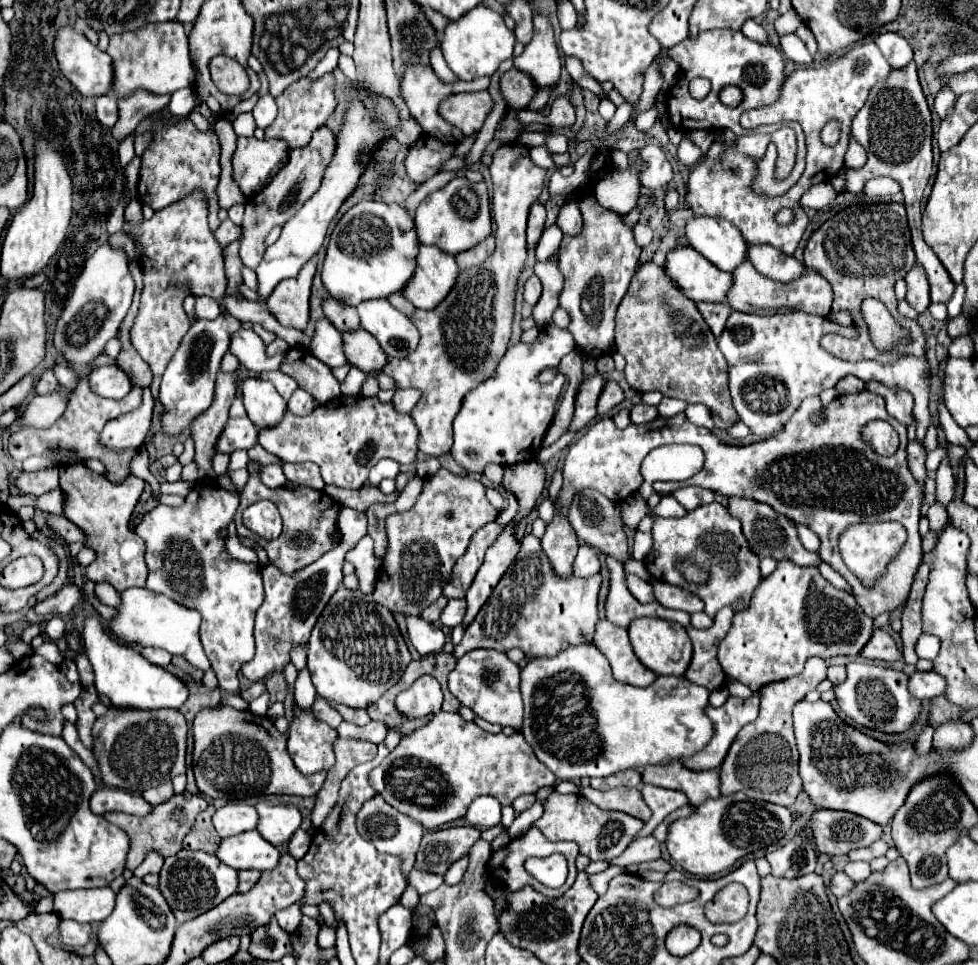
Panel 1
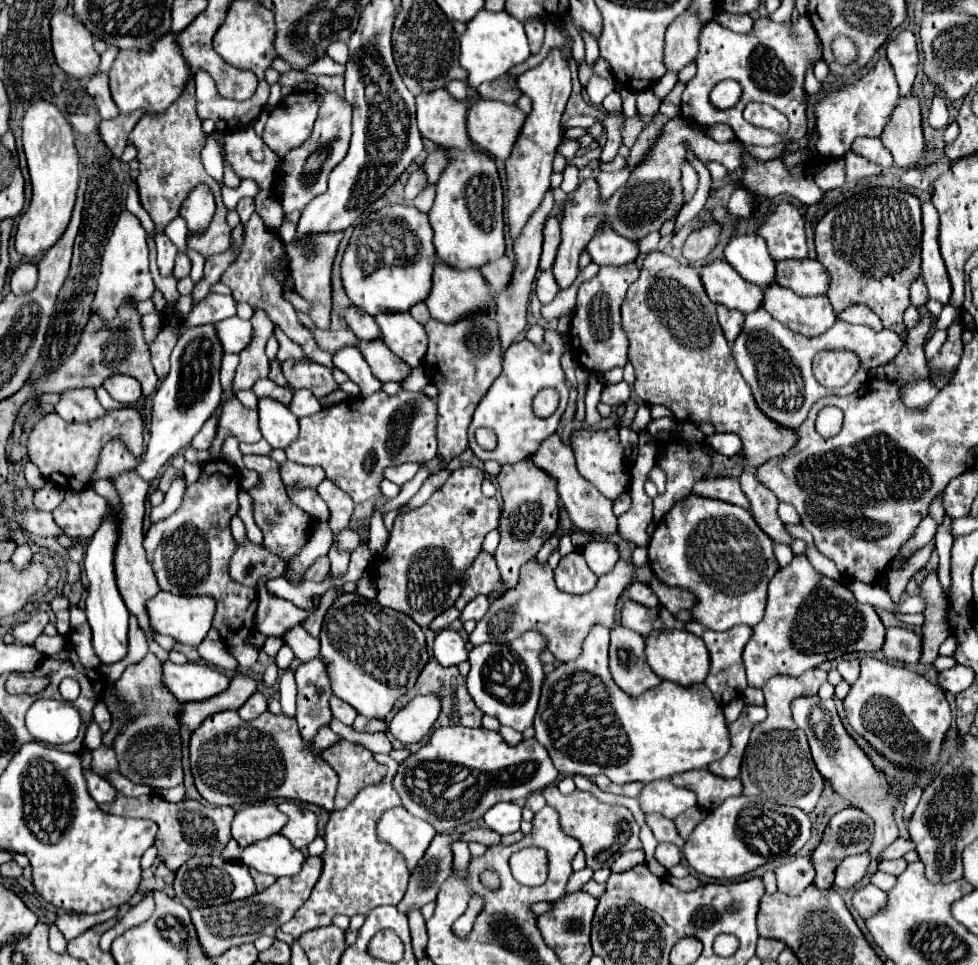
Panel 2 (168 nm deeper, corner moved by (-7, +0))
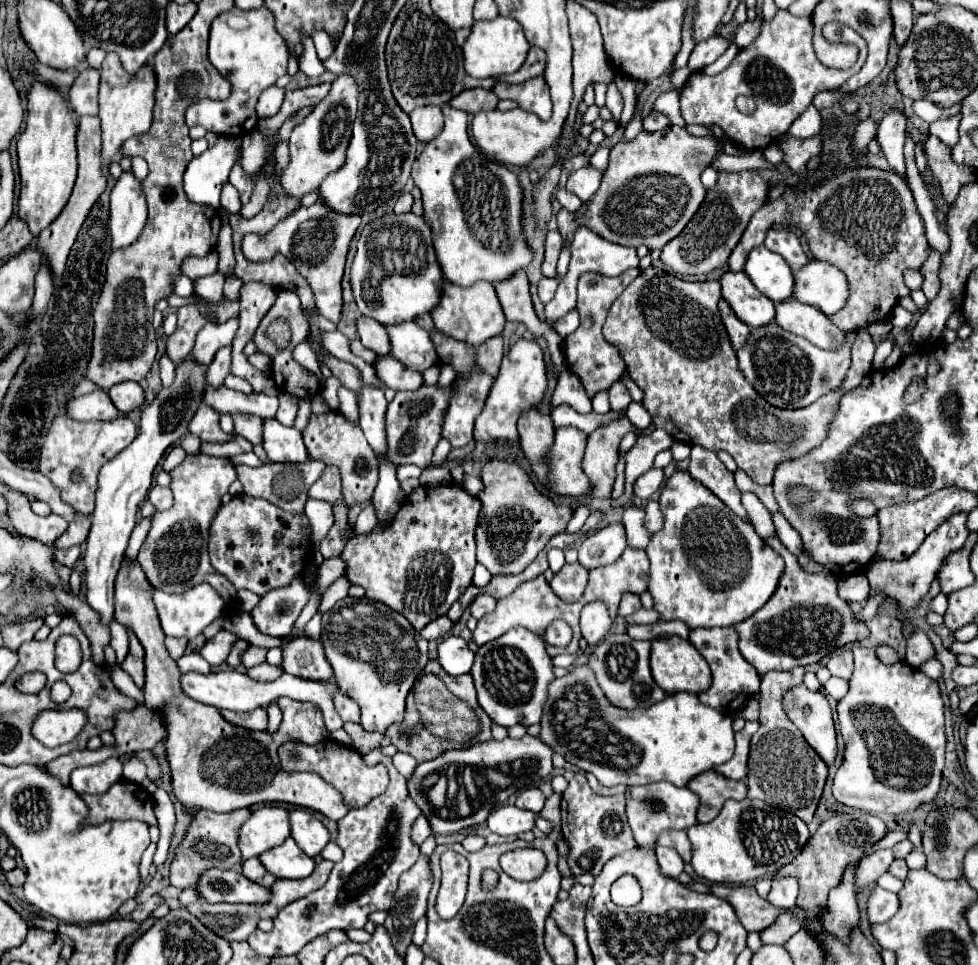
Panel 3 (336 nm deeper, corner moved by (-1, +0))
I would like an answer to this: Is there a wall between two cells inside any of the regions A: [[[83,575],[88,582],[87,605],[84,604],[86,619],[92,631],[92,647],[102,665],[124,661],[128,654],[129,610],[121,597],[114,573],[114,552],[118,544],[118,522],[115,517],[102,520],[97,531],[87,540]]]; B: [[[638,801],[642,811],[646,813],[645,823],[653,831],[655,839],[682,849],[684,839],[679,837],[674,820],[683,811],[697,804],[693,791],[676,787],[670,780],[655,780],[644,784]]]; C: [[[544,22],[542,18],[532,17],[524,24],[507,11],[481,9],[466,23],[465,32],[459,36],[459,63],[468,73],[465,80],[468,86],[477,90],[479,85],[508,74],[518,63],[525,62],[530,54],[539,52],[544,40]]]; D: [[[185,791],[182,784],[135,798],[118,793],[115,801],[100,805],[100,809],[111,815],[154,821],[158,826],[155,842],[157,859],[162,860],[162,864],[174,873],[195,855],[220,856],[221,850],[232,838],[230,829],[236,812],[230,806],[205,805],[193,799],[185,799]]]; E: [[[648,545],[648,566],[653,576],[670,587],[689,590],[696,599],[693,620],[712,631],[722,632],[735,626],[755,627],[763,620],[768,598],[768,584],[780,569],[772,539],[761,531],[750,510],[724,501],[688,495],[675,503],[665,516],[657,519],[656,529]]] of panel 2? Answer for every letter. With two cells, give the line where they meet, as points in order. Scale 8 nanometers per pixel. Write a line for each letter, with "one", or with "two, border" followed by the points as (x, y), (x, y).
A: one
B: two, border (646, 814), (652, 812), (661, 813), (666, 818), (673, 820)
C: two, border (524, 24), (523, 28), (530, 53)
D: two, border (156, 792), (172, 802), (184, 798)
E: one

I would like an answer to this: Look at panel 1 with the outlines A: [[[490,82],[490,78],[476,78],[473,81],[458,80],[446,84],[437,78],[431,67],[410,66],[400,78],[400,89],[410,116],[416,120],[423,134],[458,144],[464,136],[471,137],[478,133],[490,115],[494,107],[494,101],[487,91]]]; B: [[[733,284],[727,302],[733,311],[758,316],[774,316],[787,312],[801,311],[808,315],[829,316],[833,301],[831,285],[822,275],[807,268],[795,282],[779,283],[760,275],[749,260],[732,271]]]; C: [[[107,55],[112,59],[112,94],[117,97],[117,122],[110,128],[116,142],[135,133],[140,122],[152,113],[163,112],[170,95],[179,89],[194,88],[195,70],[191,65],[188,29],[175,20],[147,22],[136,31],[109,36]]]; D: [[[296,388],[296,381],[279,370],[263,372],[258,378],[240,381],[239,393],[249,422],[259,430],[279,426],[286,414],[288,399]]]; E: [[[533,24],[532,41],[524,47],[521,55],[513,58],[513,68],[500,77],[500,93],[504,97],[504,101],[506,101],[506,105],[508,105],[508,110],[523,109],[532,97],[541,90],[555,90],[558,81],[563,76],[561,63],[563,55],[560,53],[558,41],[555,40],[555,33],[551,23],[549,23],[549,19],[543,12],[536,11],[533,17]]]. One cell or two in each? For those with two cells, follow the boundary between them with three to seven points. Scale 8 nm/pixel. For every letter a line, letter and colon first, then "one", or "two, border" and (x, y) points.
A: two, border (486, 90), (450, 94), (438, 107), (439, 114), (465, 135)
B: one
C: two, border (169, 96), (167, 94), (153, 94), (147, 90), (137, 89), (130, 96), (118, 99)
D: two, border (259, 377), (269, 381), (286, 402)
E: two, border (513, 68), (521, 70), (531, 80), (530, 82), (536, 92)

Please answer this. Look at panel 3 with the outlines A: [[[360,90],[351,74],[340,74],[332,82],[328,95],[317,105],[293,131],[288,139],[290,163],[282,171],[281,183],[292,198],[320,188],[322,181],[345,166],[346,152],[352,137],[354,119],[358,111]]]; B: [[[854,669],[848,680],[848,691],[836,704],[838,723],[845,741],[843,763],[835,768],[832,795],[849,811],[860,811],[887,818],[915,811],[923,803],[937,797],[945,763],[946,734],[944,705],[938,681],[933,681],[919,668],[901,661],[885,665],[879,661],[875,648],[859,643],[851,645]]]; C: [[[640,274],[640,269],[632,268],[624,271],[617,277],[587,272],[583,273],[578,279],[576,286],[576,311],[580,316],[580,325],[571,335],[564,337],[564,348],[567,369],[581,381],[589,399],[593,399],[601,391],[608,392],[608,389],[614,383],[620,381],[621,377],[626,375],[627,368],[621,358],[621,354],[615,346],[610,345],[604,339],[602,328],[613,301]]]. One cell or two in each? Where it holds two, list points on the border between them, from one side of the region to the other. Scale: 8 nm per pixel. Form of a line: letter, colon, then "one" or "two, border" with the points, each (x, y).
A: one
B: one
C: one

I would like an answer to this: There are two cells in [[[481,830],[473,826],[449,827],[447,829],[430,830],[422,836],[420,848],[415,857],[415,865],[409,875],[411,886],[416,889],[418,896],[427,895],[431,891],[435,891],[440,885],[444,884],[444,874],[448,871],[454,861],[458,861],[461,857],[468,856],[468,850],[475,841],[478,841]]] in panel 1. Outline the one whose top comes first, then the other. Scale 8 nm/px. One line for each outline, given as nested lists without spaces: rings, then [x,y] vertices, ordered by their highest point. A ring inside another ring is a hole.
[[[448,826],[447,829],[425,832],[415,857],[414,868],[444,876],[454,861],[468,856],[468,850],[481,837],[480,833],[481,830],[473,826]]]
[[[412,868],[411,875],[409,875],[409,882],[416,889],[418,896],[424,896],[444,884],[444,878],[443,876],[429,874]]]

